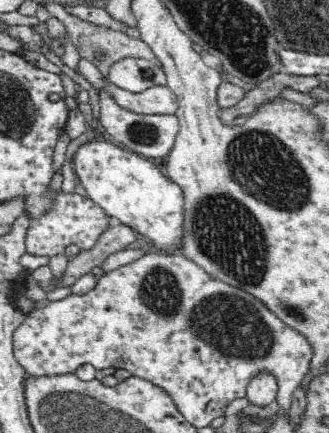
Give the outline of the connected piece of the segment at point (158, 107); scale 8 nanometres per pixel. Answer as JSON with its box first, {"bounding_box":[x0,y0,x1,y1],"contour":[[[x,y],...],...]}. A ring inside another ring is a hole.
{"bounding_box":[107,82,179,115],"contour":[[[110,82],[107,89],[120,106],[136,114],[174,115],[179,105],[179,98],[168,85],[156,85],[147,88],[144,92],[131,93]]]}

